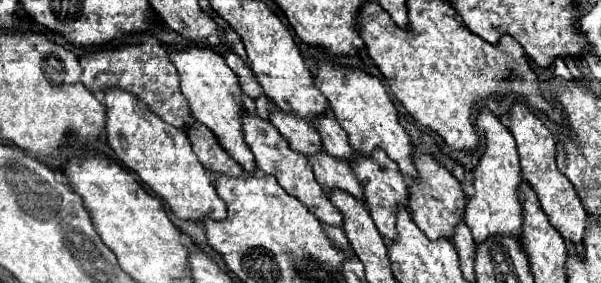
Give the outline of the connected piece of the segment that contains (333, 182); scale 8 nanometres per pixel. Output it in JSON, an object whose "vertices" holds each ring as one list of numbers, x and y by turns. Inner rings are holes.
{"vertices":[[320,149,314,155,308,155,308,163,316,175,316,181,324,187,324,189,344,189,348,193,352,193,356,199,362,199,362,191,360,191,360,183,356,181,350,165,344,159,332,157,328,155,324,149]]}

